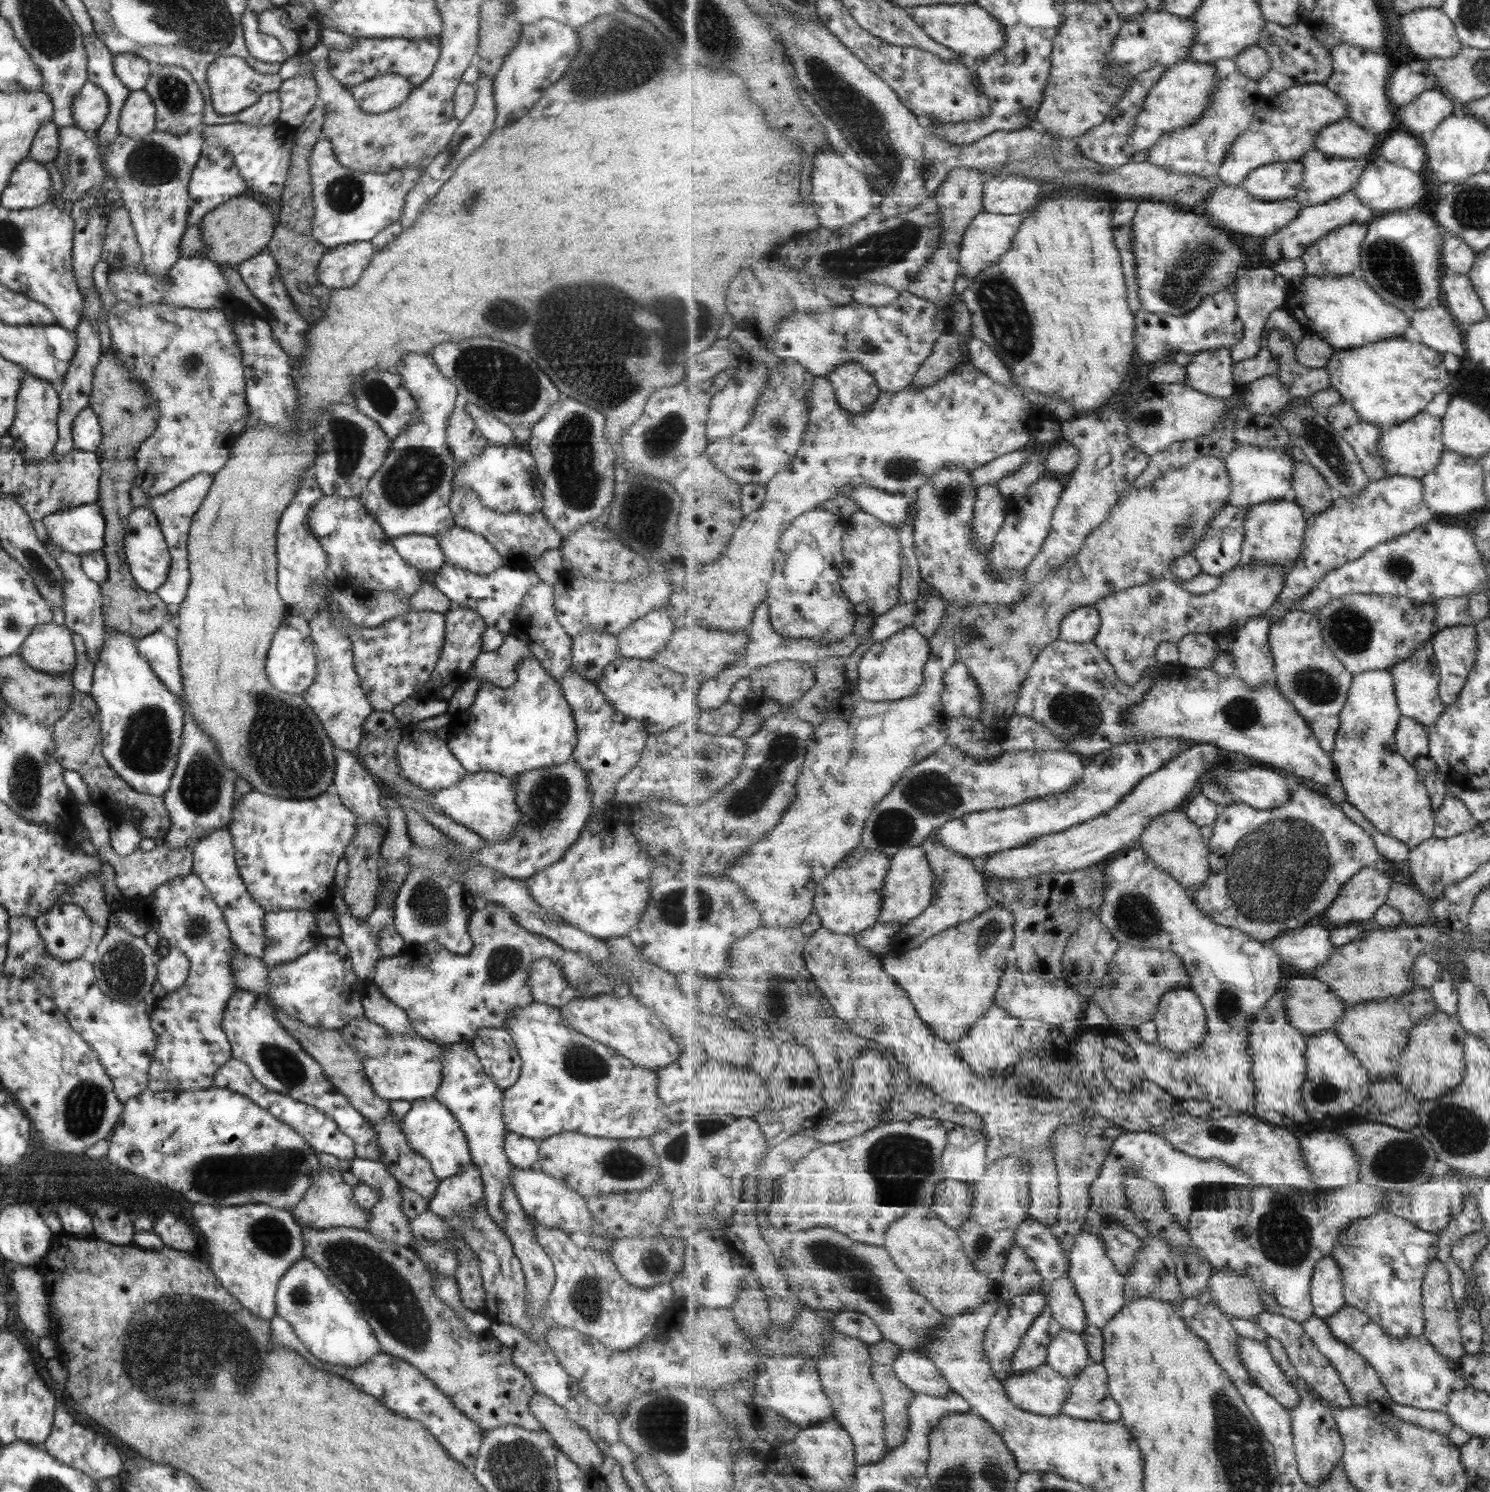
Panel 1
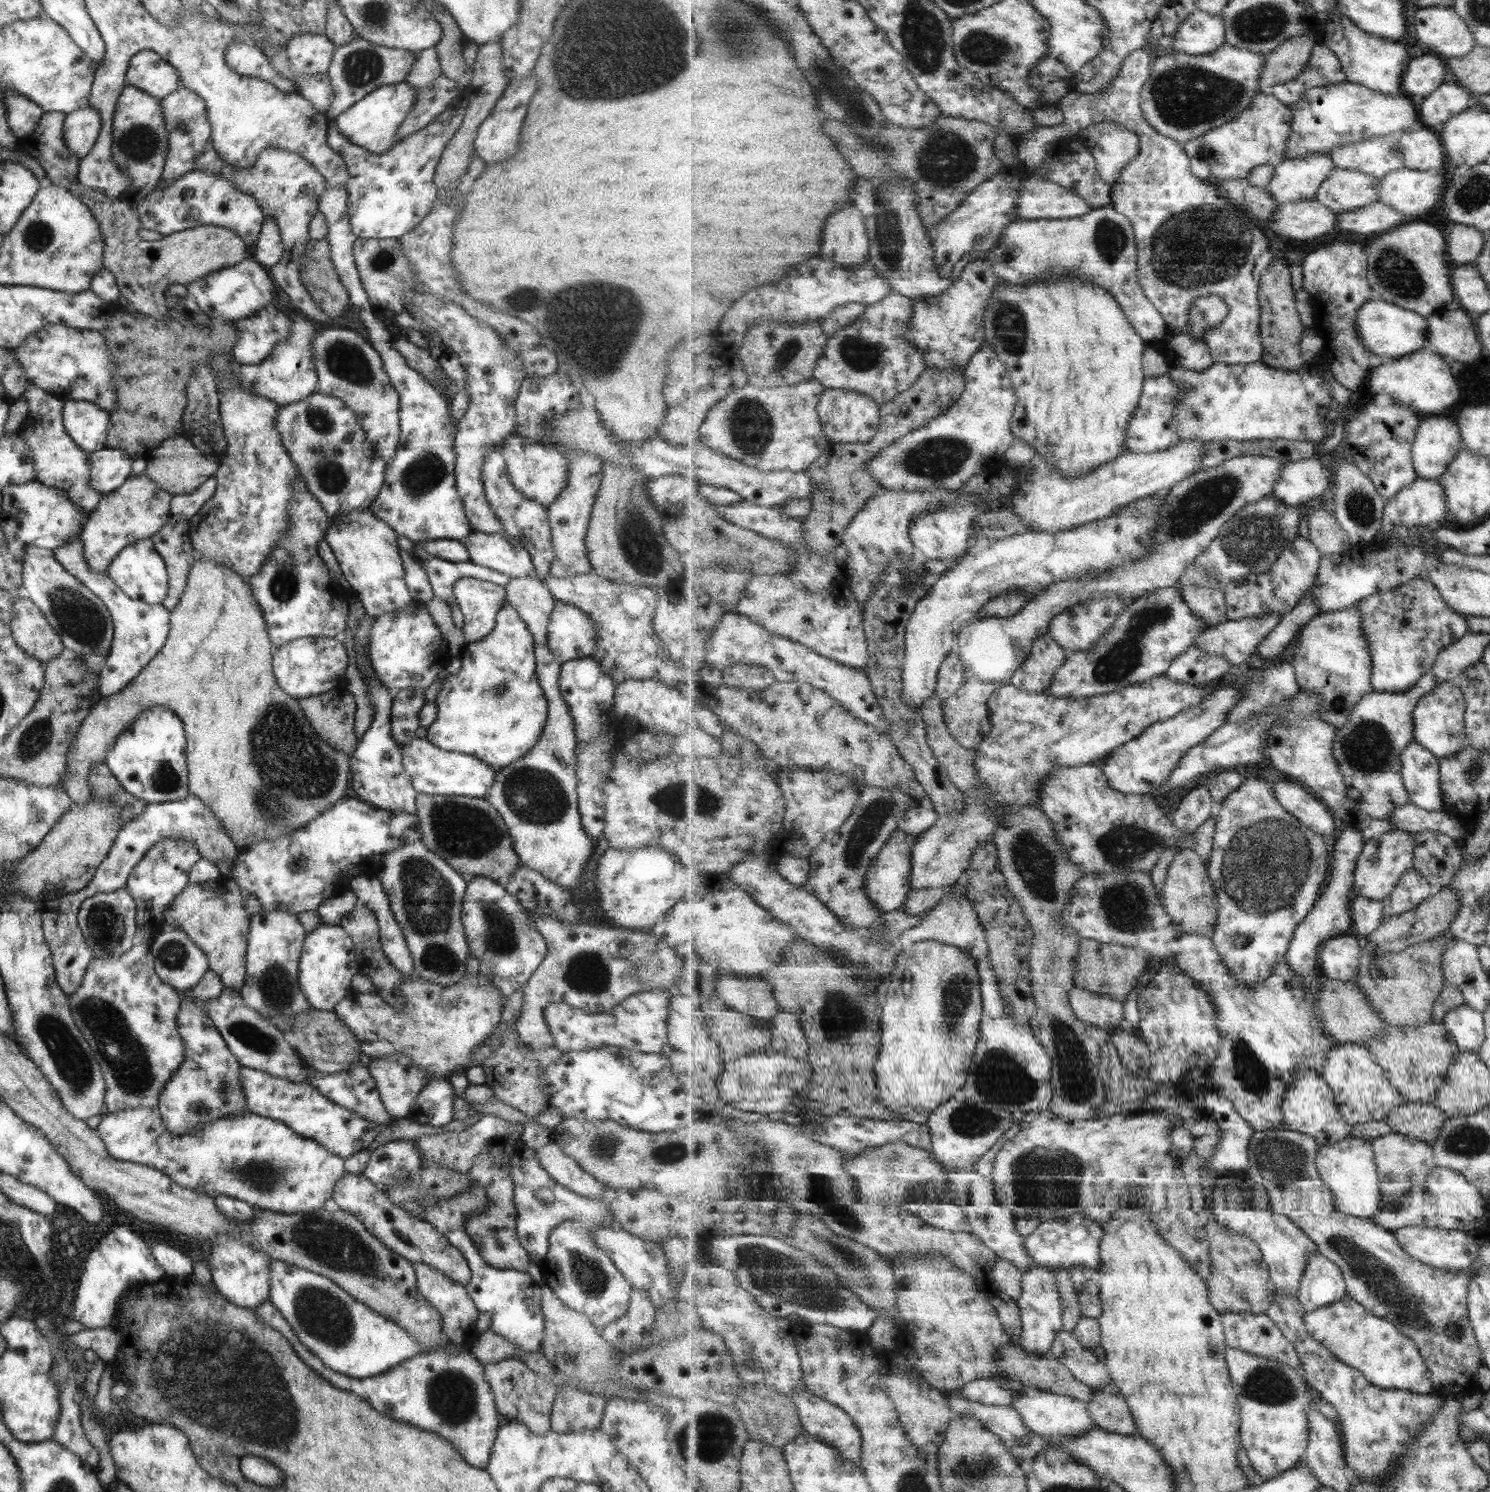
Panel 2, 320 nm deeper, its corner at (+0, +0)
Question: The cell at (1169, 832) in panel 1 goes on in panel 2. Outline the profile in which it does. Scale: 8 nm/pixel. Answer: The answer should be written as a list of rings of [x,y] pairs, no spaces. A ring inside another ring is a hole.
[[[1189,848],[1175,854],[1174,862],[1168,870],[1167,882],[1162,890],[1162,898],[1168,913],[1172,915],[1173,922],[1176,922],[1181,930],[1193,935],[1211,937],[1214,935],[1220,913],[1220,902],[1208,867],[1195,850]]]

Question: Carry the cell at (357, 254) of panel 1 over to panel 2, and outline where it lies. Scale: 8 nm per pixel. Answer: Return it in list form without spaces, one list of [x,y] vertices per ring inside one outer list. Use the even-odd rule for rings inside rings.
[[[356,238],[352,249],[353,262],[369,306],[390,319],[403,311],[403,293],[414,288],[413,272],[407,266],[409,262],[405,262],[405,257],[401,256],[399,246],[398,239]]]

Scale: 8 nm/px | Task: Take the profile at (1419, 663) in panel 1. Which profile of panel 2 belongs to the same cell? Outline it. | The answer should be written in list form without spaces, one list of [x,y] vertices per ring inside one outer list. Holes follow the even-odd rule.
[[[1454,680],[1443,681],[1419,701],[1413,712],[1414,740],[1438,758],[1460,754],[1469,744],[1464,718],[1466,709],[1467,702],[1462,688]]]

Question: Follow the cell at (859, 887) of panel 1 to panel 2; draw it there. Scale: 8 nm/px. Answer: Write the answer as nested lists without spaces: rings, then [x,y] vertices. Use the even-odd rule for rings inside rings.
[[[900,828],[892,834],[892,837],[884,844],[877,859],[872,862],[872,866],[866,876],[866,889],[869,898],[885,913],[892,913],[900,909],[908,900],[908,894],[913,888],[912,880],[912,849],[917,844],[918,838],[912,834],[907,834]]]

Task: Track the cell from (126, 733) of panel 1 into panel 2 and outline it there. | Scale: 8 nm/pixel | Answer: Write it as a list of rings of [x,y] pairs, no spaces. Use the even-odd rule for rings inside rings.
[[[154,705],[153,708],[139,713],[137,719],[133,719],[133,723],[117,735],[117,738],[113,740],[113,745],[109,747],[109,751],[105,752],[104,763],[121,789],[131,796],[147,803],[179,801],[188,794],[185,744],[183,724],[177,719],[177,716],[164,706]]]

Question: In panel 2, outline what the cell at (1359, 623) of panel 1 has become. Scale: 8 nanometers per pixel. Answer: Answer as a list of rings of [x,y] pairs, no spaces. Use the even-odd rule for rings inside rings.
[[[1424,578],[1413,579],[1408,582],[1407,585],[1403,586],[1402,589],[1395,588],[1391,590],[1383,590],[1383,592],[1377,592],[1372,594],[1371,597],[1364,598],[1364,600],[1359,604],[1360,613],[1362,614],[1362,623],[1364,626],[1364,632],[1368,638],[1368,643],[1370,646],[1370,653],[1372,654],[1372,685],[1375,691],[1379,692],[1403,692],[1404,690],[1409,690],[1413,688],[1418,682],[1420,682],[1421,677],[1424,677],[1435,664],[1438,659],[1439,653],[1450,644],[1455,641],[1460,641],[1468,633],[1468,618],[1466,615],[1459,614],[1454,611],[1452,607],[1445,602],[1445,599],[1441,596],[1440,590],[1433,584],[1433,582],[1425,580]]]

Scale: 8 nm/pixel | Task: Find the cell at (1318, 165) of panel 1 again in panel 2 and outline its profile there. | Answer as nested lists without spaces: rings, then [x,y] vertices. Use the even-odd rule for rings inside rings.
[[[1336,167],[1320,186],[1316,199],[1332,208],[1336,214],[1353,212],[1380,200],[1380,179],[1359,170]]]

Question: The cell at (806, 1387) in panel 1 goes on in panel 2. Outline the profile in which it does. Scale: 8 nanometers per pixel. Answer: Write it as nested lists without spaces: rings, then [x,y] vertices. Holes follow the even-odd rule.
[[[807,1389],[800,1390],[793,1398],[800,1412],[803,1430],[836,1447],[845,1458],[862,1466],[862,1434],[848,1411]]]

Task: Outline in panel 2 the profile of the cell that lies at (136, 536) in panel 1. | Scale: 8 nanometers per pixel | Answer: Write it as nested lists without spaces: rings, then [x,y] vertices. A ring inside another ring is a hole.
[[[151,539],[133,542],[122,548],[106,567],[106,575],[130,598],[147,604],[160,604],[168,591],[163,559],[155,552]]]

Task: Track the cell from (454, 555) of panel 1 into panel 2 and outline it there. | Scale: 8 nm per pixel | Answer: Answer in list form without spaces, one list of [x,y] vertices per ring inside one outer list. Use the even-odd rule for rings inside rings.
[[[472,531],[464,545],[469,553],[469,561],[502,572],[513,582],[534,570],[530,554],[503,532],[483,534]]]

